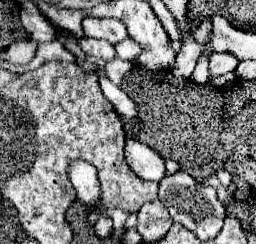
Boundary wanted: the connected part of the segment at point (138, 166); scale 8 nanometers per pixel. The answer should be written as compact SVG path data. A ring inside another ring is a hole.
M138 139L126 141L126 163L144 181L160 183L166 175L164 159L154 149L140 143Z

